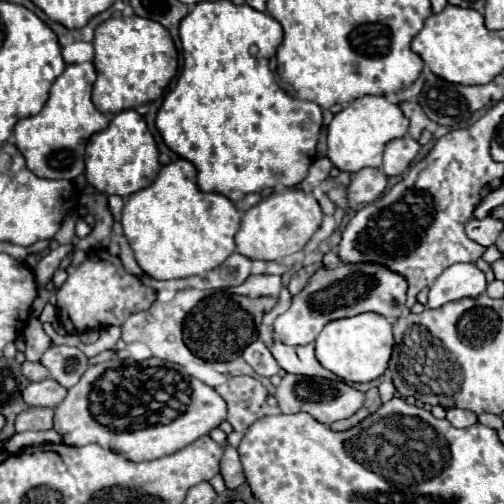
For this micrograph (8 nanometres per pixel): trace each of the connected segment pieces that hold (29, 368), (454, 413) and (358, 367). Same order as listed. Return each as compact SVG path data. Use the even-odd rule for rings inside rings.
M25 360L25 362L21 364L21 370L23 370L23 374L25 374L31 382L39 382L39 380L49 378L47 368L45 368L43 364L39 364L39 362L29 362L29 360Z
M451 408L447 410L447 420L455 426L455 428L465 428L477 422L477 414L469 412L469 410L459 410L459 408Z
M375 312L329 322L315 340L315 358L319 360L319 364L345 382L377 380L387 370L391 350L393 350L391 322Z

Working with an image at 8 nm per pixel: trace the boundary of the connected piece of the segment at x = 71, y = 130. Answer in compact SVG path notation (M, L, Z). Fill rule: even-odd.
M93 62L69 64L65 72L53 82L47 104L37 116L21 118L15 124L15 146L25 156L27 168L39 178L73 180L85 172L85 144L91 134L105 130L109 120L91 102L91 88L95 82Z

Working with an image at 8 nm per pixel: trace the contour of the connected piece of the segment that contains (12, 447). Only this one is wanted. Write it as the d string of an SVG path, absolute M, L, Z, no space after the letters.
M47 430L47 432L23 432L23 434L13 434L9 442L5 442L5 452L9 454L17 454L23 446L29 444L45 444L45 442L55 442L59 444L63 440L63 436L55 430Z

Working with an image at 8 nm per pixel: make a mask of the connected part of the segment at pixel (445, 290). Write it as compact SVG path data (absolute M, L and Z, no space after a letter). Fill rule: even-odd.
M451 264L429 290L429 308L441 308L451 300L475 298L485 292L485 274L475 264Z

